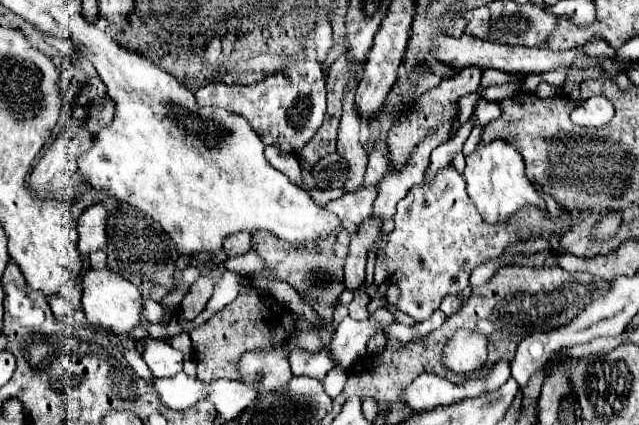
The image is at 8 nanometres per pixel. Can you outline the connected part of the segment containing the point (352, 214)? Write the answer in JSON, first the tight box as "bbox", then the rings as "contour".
{"bbox":[325,186,377,224],"contour":[[[361,186],[357,192],[347,192],[339,200],[329,202],[325,208],[337,214],[341,220],[361,224],[373,214],[373,202],[377,198],[377,186]]]}

